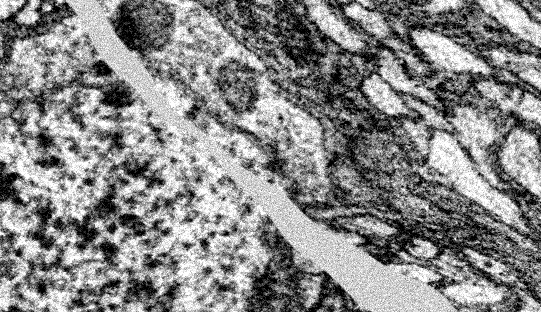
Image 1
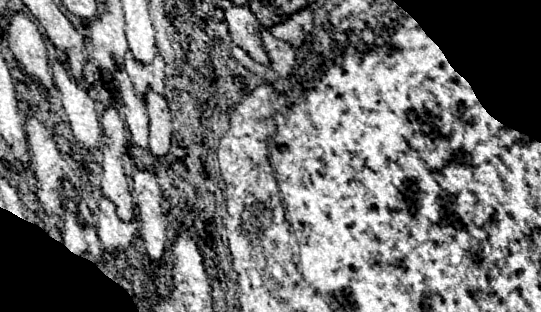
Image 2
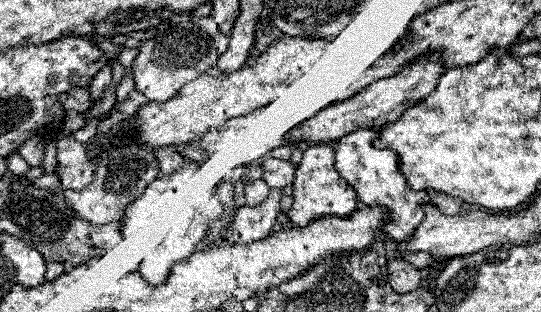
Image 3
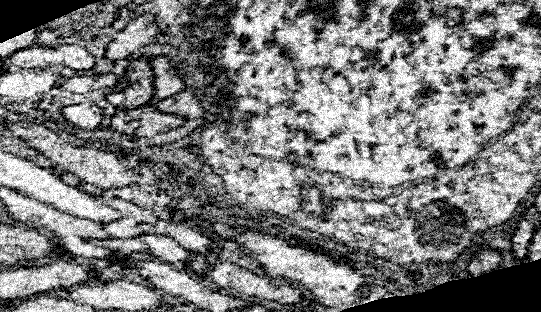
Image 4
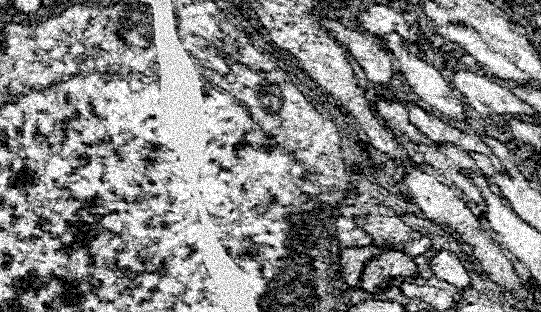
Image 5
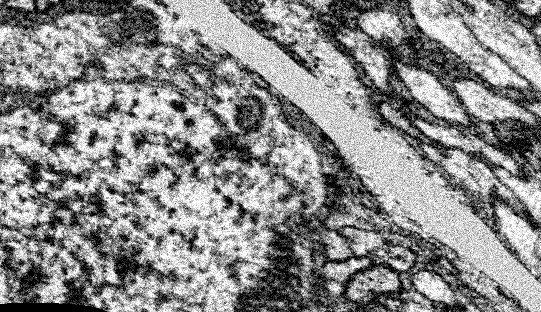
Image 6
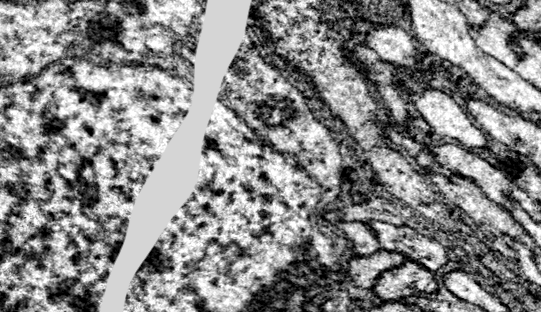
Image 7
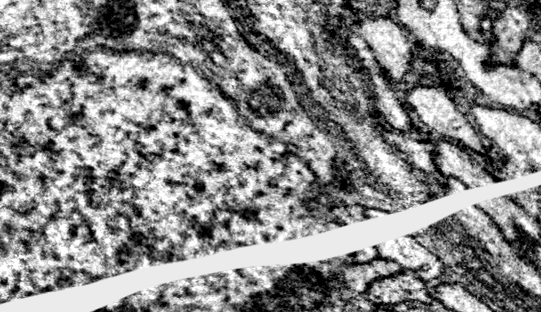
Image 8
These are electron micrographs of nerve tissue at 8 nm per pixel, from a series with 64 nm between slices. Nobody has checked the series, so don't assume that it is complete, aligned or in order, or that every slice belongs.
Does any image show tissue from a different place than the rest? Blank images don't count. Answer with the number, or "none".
3

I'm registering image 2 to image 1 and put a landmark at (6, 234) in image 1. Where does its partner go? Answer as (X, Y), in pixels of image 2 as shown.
(507, 258)

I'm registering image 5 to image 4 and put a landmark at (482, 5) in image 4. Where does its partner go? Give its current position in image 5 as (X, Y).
(1, 213)

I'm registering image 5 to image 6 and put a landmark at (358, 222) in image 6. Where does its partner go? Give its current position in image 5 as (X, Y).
(382, 208)

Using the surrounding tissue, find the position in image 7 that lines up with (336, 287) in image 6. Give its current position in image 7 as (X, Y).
(361, 283)

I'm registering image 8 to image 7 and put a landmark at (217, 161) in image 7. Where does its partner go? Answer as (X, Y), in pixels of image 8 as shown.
(196, 140)

